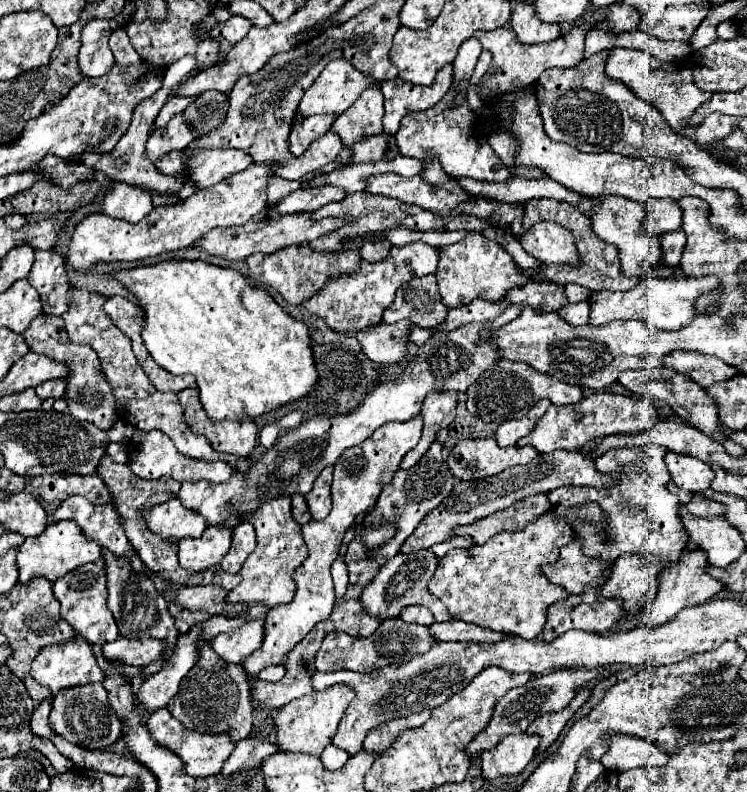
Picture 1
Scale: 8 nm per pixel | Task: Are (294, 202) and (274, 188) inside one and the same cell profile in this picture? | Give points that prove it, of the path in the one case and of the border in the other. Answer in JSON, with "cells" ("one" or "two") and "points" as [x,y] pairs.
{"cells":"two","points":[[273,208],[278,198],[283,198],[286,194],[289,195],[290,192],[296,191],[297,189],[300,189],[304,186]]}

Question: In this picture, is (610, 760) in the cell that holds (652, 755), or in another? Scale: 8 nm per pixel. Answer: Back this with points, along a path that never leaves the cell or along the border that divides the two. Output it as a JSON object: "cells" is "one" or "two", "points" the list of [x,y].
{"cells":"one","points":[[655,751],[638,749]]}

